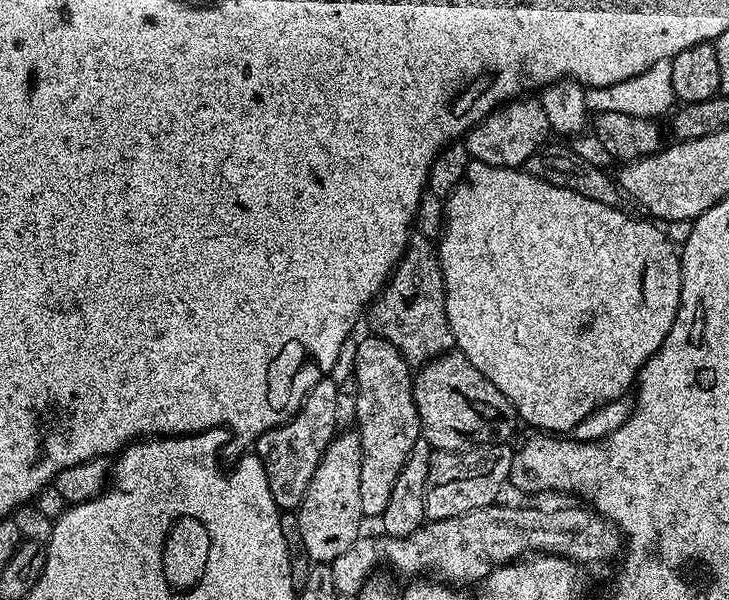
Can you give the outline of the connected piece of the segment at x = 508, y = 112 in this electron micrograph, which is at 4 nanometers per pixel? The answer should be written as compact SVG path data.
M517 98L500 105L486 119L474 125L468 135L463 137L462 143L472 160L495 168L519 169L526 162L526 158L530 158L530 154L544 147L549 140L546 110L542 110L539 99Z

